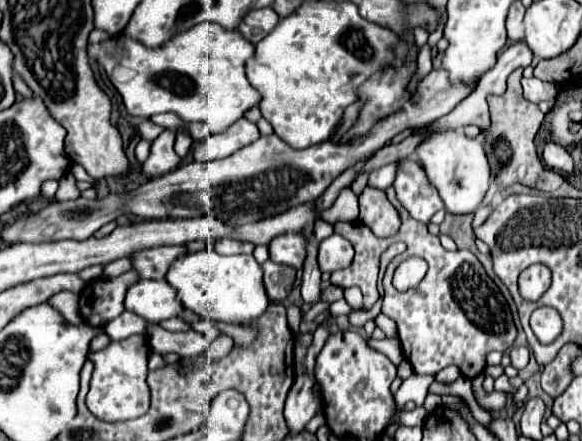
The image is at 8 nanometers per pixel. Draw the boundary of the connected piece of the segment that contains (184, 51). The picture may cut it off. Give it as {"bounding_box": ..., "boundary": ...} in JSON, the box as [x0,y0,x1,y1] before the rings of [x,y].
{"bounding_box":[88,22,260,134],"boundary":[[[204,22],[174,36],[156,50],[140,46],[124,34],[116,42],[120,52],[124,52],[122,56],[108,58],[104,44],[90,46],[88,52],[104,66],[132,116],[150,118],[154,114],[174,112],[188,124],[204,122],[210,134],[222,134],[236,120],[244,118],[248,110],[260,106],[260,92],[246,78],[246,62],[254,56],[256,48],[238,30],[224,30],[218,24]]]}

